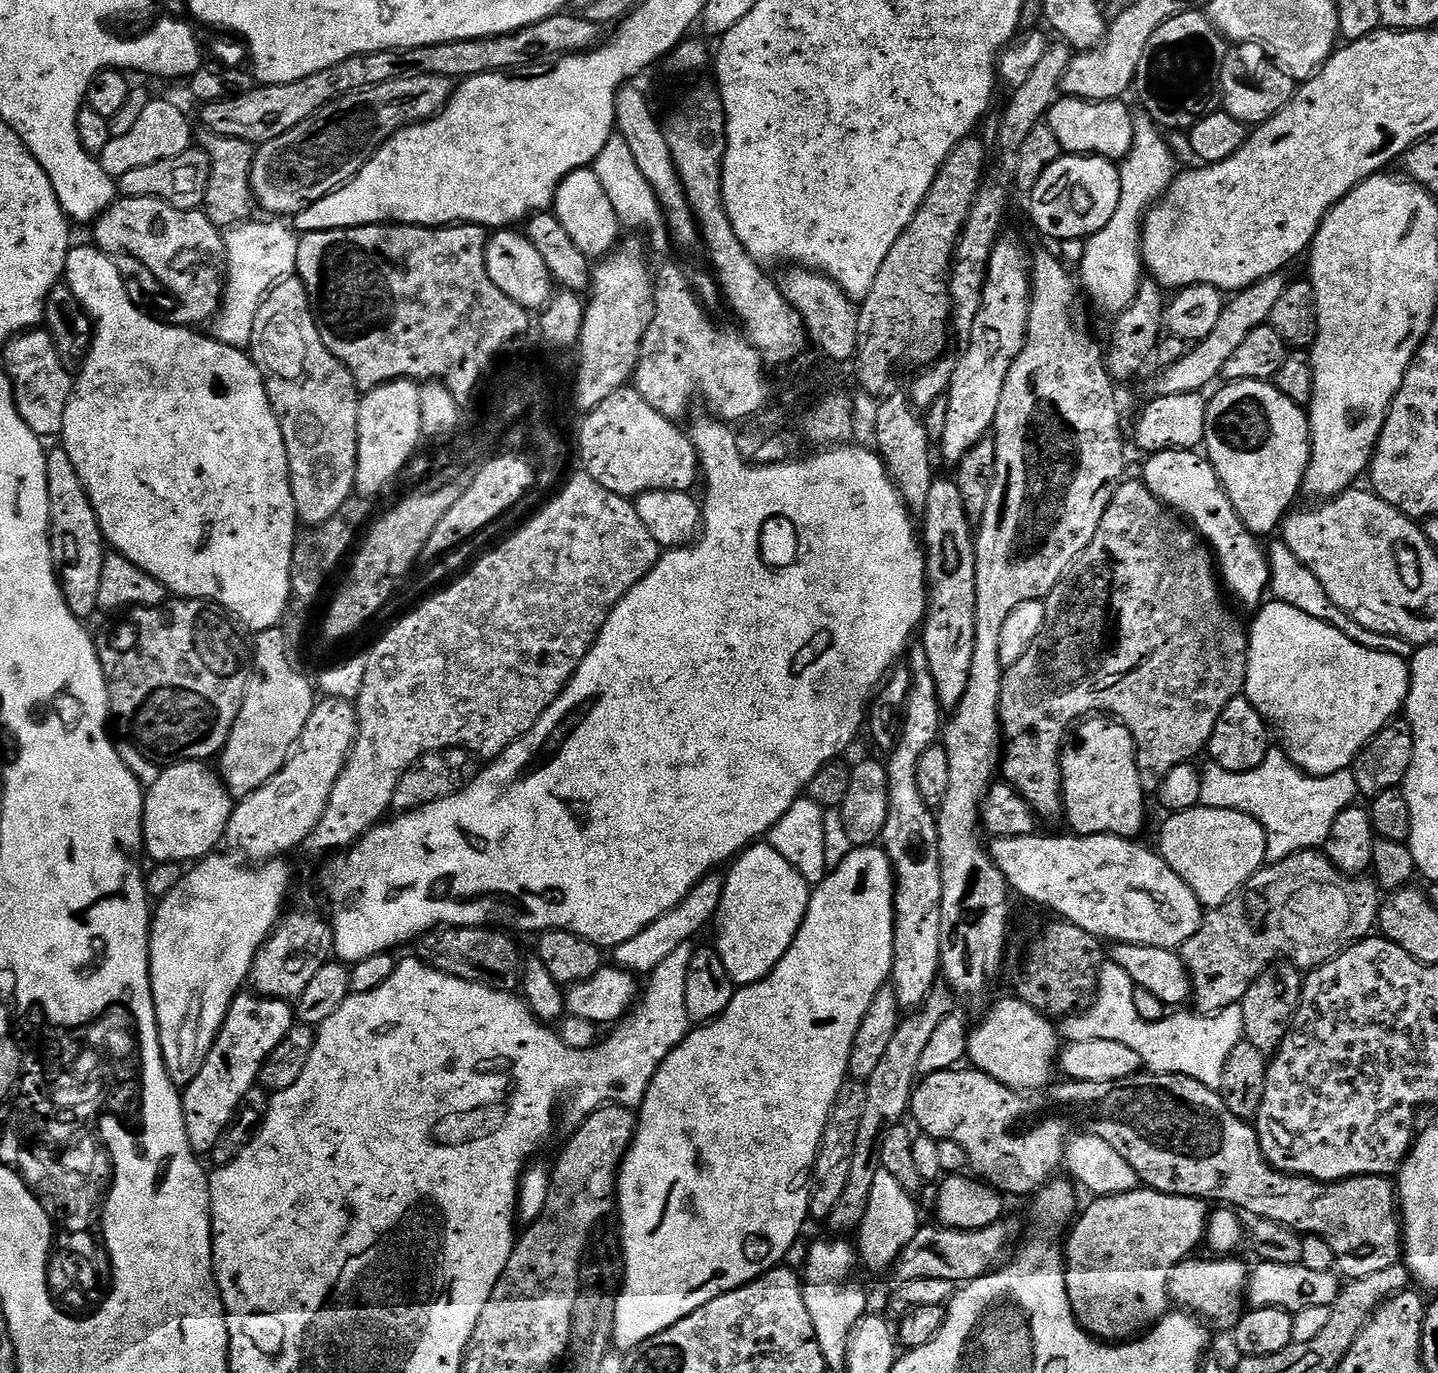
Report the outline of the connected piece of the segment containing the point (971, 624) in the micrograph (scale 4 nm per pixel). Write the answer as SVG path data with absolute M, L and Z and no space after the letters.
M933 479L930 486L930 498L924 509L924 532L922 528L922 547L926 553L926 584L930 589L926 605L926 623L923 625L924 640L922 647L930 662L934 682L938 690L940 707L955 710L966 694L970 682L970 666L974 662L974 642L976 641L976 541L974 524L966 514L962 494L955 479Z

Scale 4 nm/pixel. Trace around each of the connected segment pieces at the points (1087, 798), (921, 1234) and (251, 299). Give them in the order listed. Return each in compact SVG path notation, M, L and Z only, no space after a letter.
M1088 718L1079 727L1075 729L1076 741L1059 757L1069 829L1077 836L1139 837L1144 828L1144 784L1128 725L1112 718Z
M1009 1222L991 1224L982 1230L963 1232L957 1228L922 1226L914 1238L905 1246L900 1259L894 1265L897 1281L917 1280L918 1278L942 1278L953 1282L976 1280L1005 1263L1008 1251L1016 1240L1016 1228Z
M245 222L223 233L224 251L228 262L226 291L222 307L215 317L215 339L226 346L241 350L251 349L256 334L258 310L268 293L282 280L287 280L296 271L300 242L297 233L287 223L256 224Z

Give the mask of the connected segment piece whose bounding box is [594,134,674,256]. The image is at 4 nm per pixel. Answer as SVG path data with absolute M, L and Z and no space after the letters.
M618 134L613 135L608 140L602 150L602 154L596 160L594 171L602 183L602 188L606 191L606 196L610 204L614 206L615 214L621 220L625 227L638 228L646 230L649 236L646 236L646 242L649 251L655 256L666 255L671 248L674 248L674 241L671 232L667 228L667 221L664 218L664 212L657 202L657 196L653 193L653 188L646 182L645 176L634 161L634 156L630 148L626 145L624 139Z

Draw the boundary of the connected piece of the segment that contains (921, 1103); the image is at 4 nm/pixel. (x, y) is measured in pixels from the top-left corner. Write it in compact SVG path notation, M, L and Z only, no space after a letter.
M964 1067L927 1073L912 1090L910 1116L916 1119L915 1127L920 1127L923 1135L931 1136L936 1141L958 1142L958 1146L966 1150L971 1171L1001 1194L1031 1197L1059 1173L1056 1171L1061 1171L1070 1131L1060 1112L1069 1108L1080 1115L1085 1133L1105 1139L1126 1158L1139 1179L1156 1192L1199 1196L1205 1202L1220 1200L1216 1202L1236 1210L1245 1208L1250 1215L1261 1216L1264 1222L1279 1224L1281 1229L1322 1238L1330 1242L1330 1250L1334 1250L1338 1258L1339 1271L1354 1280L1366 1278L1366 1274L1378 1274L1378 1270L1386 1270L1386 1266L1401 1263L1402 1217L1398 1207L1398 1188L1389 1177L1352 1176L1348 1180L1325 1182L1312 1180L1309 1176L1289 1176L1286 1172L1279 1172L1265 1160L1255 1127L1235 1116L1217 1089L1207 1088L1194 1078L1137 1074L1129 1080L1114 1082L1077 1080L1063 1082L1058 1088L1049 1087L1046 1094L1028 1095L1008 1089L985 1073Z

